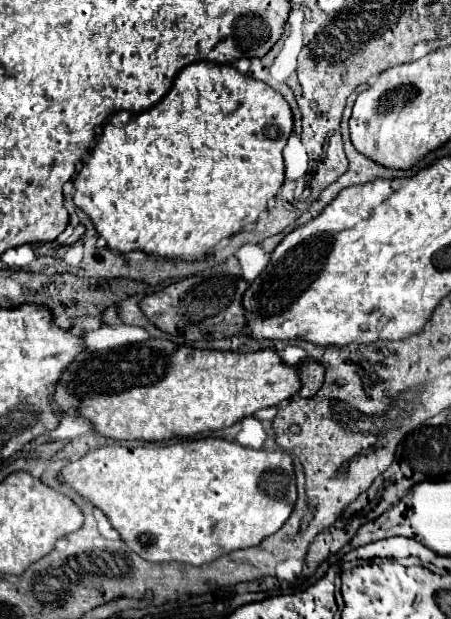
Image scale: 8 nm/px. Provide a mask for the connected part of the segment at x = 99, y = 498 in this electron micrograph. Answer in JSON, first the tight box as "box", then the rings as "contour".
{"box":[61,437,297,565],"contour":[[[205,437],[205,439],[197,439],[197,441],[183,441],[183,443],[175,443],[175,445],[151,445],[151,447],[123,447],[123,445],[105,445],[105,447],[97,447],[95,451],[89,451],[87,455],[83,455],[81,459],[67,463],[61,469],[61,477],[63,481],[77,491],[81,497],[85,497],[87,501],[91,501],[97,509],[101,509],[105,513],[105,517],[109,519],[109,523],[113,525],[113,529],[121,535],[121,539],[125,541],[125,545],[135,551],[139,557],[143,557],[145,561],[151,563],[165,563],[165,561],[179,561],[179,563],[191,563],[191,565],[203,565],[203,563],[211,563],[235,549],[245,549],[245,547],[253,547],[259,545],[267,535],[273,535],[275,531],[279,531],[283,527],[283,523],[289,519],[291,511],[293,511],[293,503],[297,499],[297,489],[295,489],[295,473],[293,473],[293,463],[291,463],[291,455],[283,453],[283,451],[265,451],[265,449],[247,449],[239,443],[231,443],[225,439],[217,439],[217,437]]]}

